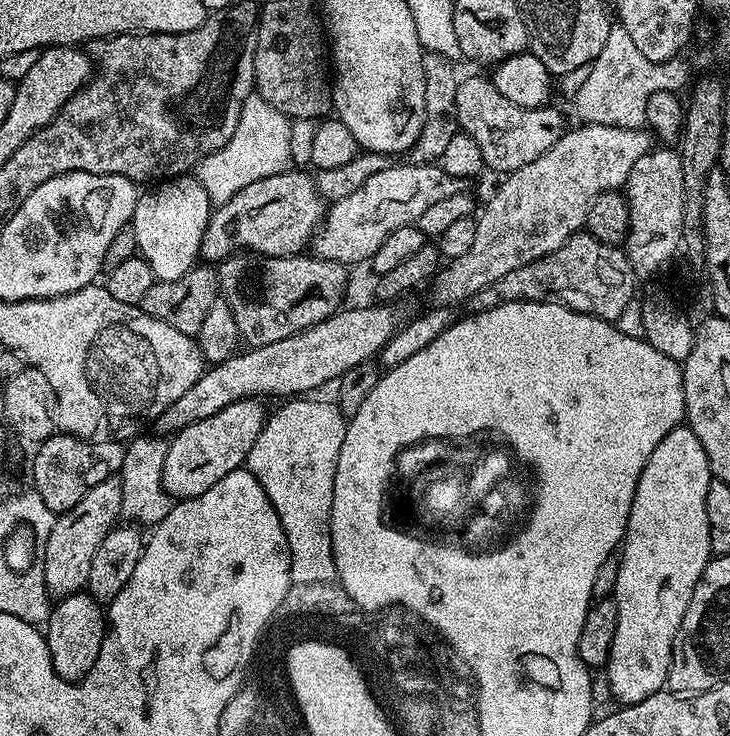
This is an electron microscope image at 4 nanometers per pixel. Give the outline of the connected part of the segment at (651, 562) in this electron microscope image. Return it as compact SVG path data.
M687 426L670 430L666 438L654 446L654 454L650 454L646 466L642 466L642 478L638 478L638 490L634 490L624 542L618 552L620 565L614 593L618 626L606 665L608 688L620 699L621 705L642 702L667 685L674 638L682 626L694 586L698 586L702 570L706 570L713 557L710 522L706 522L706 490L713 478L702 442L698 442Z

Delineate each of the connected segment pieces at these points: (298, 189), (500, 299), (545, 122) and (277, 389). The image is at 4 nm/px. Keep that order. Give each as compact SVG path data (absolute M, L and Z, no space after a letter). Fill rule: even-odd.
M289 170L250 182L230 202L219 205L208 219L201 257L208 262L219 262L241 250L263 257L301 255L316 235L326 211L326 201L316 189L315 179L306 172Z
M581 230L569 237L567 242L536 261L527 262L505 277L498 278L496 284L478 290L468 301L472 312L485 312L499 304L519 304L521 302L551 302L565 304L576 312L596 316L599 320L614 322L628 304L633 303L638 277L633 272L627 255L617 245L598 242Z
M487 75L468 76L465 80L463 77L456 86L456 122L459 131L465 132L467 136L474 138L474 142L478 142L478 150L482 150L485 169L493 168L496 172L502 172L501 174L512 173L522 166L530 166L534 158L542 158L542 154L546 154L546 150L550 150L550 146L554 146L554 142L558 142L558 138L564 135L566 131L564 116L558 109L552 107L517 106L504 95L498 94L498 90L494 90Z
M388 302L373 303L373 308L341 307L330 318L310 326L306 330L287 336L278 342L264 344L260 348L249 347L237 351L235 356L224 360L221 364L209 367L170 406L154 421L154 428L160 434L175 434L180 429L194 422L202 422L202 418L210 418L218 414L218 410L226 410L239 400L268 396L279 398L296 398L301 394L312 394L315 388L323 384L339 381L348 370L353 370L359 363L371 361L380 354L397 329L402 319Z

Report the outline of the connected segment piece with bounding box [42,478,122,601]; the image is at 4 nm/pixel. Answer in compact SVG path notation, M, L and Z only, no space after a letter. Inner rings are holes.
M116 478L98 482L94 490L88 491L83 496L78 506L74 506L69 512L57 515L50 530L50 538L46 538L42 546L44 581L49 597L61 601L67 596L75 596L87 589L94 553L98 551L98 546L102 546L102 538L106 538L106 534L121 516L122 486Z

